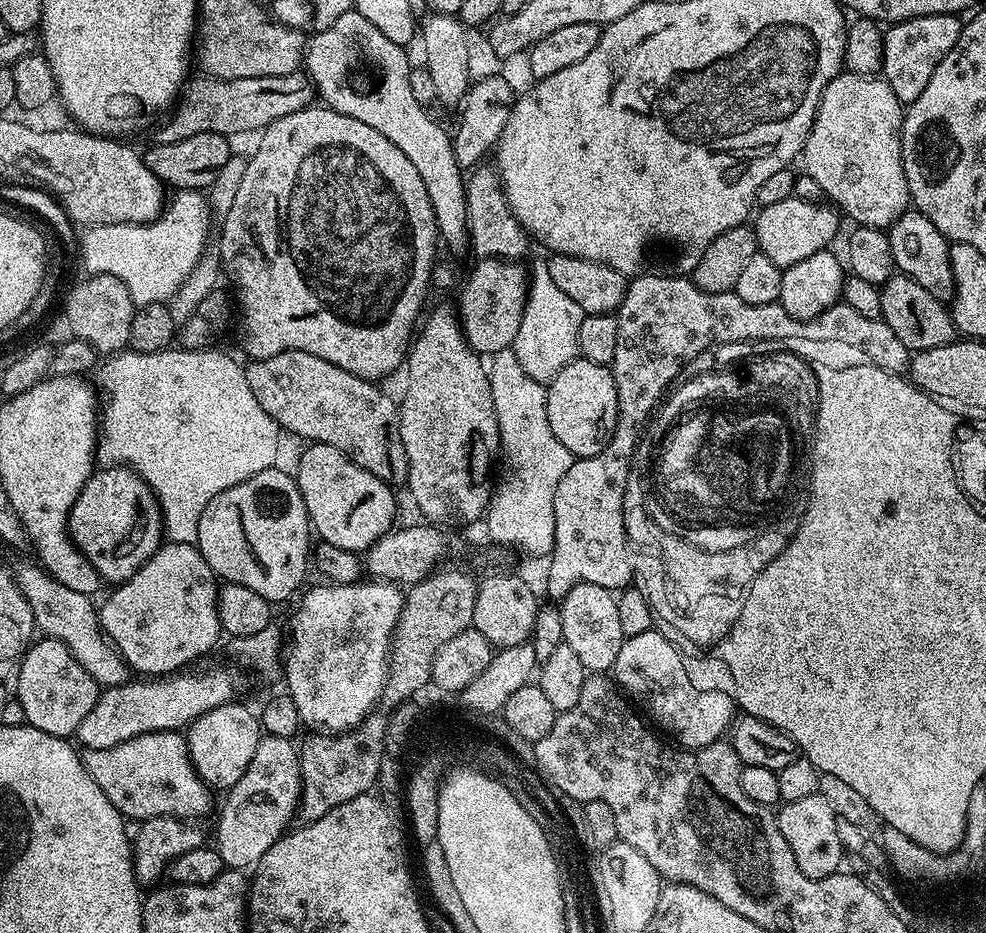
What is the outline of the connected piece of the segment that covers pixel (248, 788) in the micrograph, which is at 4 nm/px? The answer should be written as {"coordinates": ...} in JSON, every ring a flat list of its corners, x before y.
{"coordinates":[[277,736,261,737,246,772,225,793,226,800,216,824,214,846,230,870,255,867,263,854,280,839,295,819,300,803,301,768,297,745]]}

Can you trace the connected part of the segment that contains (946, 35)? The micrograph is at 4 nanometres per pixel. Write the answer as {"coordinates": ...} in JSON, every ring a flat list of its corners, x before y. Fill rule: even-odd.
{"coordinates":[[930,14,929,16,915,16,903,20,901,24,893,24,884,32,884,67,883,79,887,80,890,90,900,100,901,105,907,106,926,90,926,82,938,70,938,62,954,50,960,37,962,20,959,15]]}

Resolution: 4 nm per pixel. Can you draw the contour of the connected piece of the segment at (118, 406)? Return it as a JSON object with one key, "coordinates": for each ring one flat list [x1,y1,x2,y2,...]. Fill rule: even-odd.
{"coordinates":[[181,346,160,352,124,350,113,355,109,364,101,363,95,373,95,383,102,393,97,461,104,466,132,468,146,481,160,504,165,537,173,544,195,544,198,521,210,501,218,498,222,490,230,490,230,486,238,486,238,482,273,467,280,452,282,429,254,398,250,382,246,382,245,365,224,352,212,351]]}

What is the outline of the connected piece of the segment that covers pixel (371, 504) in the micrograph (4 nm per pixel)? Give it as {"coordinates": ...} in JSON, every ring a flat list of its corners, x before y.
{"coordinates":[[309,443,296,464,294,479,302,494,302,502,308,511,308,522,320,540,338,546,338,550,350,550,357,554,368,551,369,546,393,531,397,523,397,493,393,485,382,478,362,470,352,460,334,450,334,446]]}

